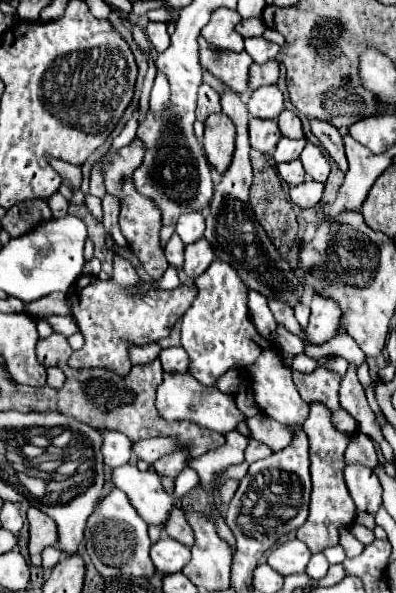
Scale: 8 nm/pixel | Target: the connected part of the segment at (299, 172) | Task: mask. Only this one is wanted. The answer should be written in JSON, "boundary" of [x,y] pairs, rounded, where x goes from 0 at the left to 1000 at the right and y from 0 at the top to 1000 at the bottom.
{"boundary":[[[753,268],[747,272],[727,272],[727,275],[707,275],[702,278],[702,292],[727,312],[758,312],[773,302],[768,282],[763,282],[763,275]]]}

